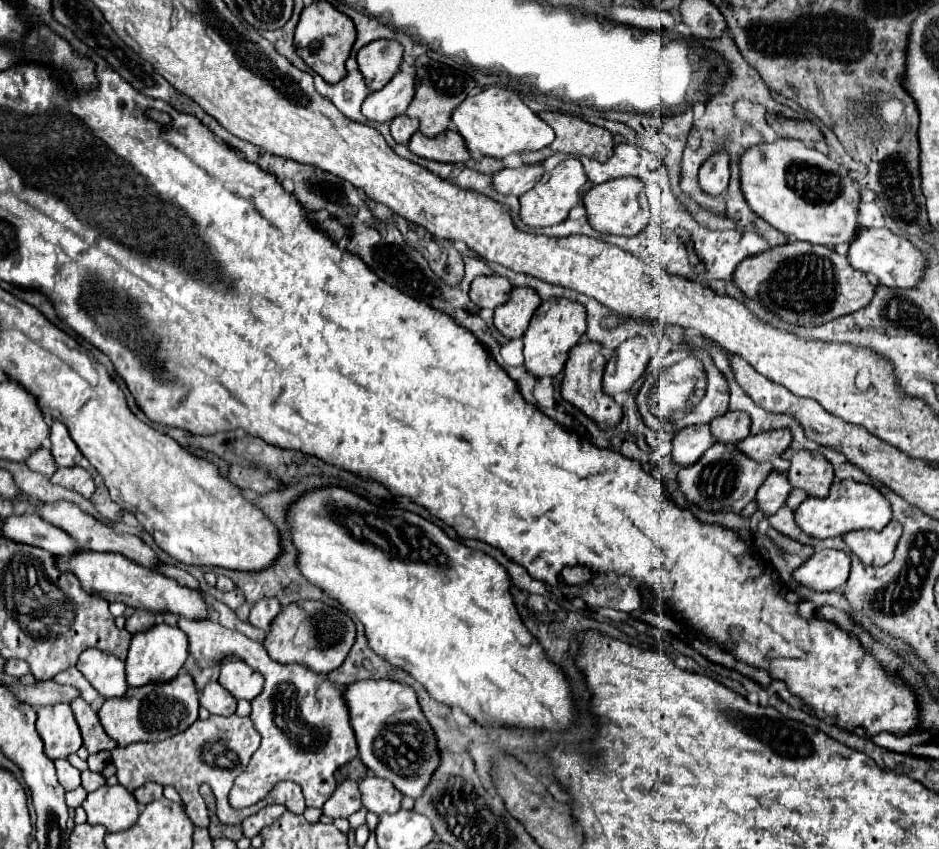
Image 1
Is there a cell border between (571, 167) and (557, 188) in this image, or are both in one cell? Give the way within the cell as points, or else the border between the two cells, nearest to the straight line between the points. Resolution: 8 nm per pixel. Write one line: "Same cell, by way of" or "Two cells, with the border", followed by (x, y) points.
Same cell, by way of (567, 185)

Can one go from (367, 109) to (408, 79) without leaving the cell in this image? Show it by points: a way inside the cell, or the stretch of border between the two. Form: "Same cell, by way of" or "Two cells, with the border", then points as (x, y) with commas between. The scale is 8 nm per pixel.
Same cell, by way of (387, 94)

